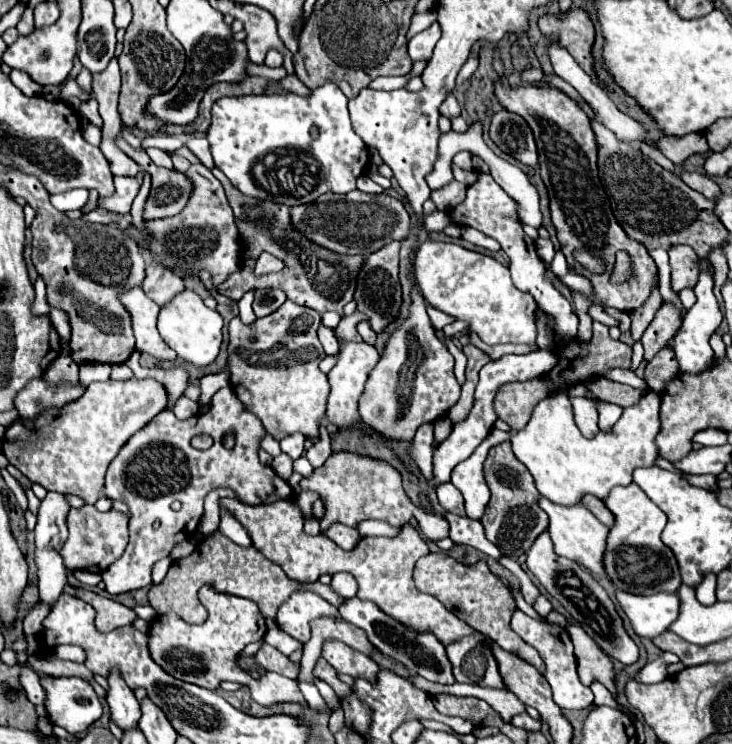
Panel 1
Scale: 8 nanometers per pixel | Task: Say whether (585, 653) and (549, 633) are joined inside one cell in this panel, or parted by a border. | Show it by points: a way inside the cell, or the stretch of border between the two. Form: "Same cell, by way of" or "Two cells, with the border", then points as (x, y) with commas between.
Two cells, with the border (566, 627), (567, 633), (570, 635), (574, 645), (578, 678), (584, 683), (584, 686), (590, 687)

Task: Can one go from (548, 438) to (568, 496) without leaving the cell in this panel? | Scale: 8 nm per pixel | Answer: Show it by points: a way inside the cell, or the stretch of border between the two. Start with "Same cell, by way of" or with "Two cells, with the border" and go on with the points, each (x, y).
Same cell, by way of (552, 468)

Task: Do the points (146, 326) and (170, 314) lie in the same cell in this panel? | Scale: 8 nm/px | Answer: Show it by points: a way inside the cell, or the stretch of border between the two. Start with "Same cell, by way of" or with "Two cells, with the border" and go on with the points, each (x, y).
Two cells, with the border (161, 307), (157, 319), (158, 332), (166, 341), (166, 344), (177, 354), (178, 360)

